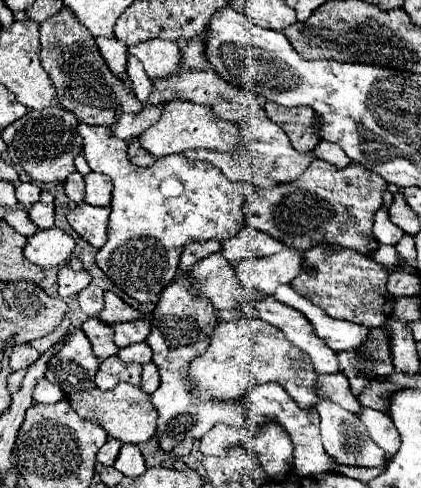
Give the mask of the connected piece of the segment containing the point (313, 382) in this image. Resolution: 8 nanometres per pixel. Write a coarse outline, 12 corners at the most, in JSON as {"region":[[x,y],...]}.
{"region":[[262,319],[222,321],[190,363],[198,395],[234,401],[276,381],[294,401],[360,411],[346,375],[318,377]]}

